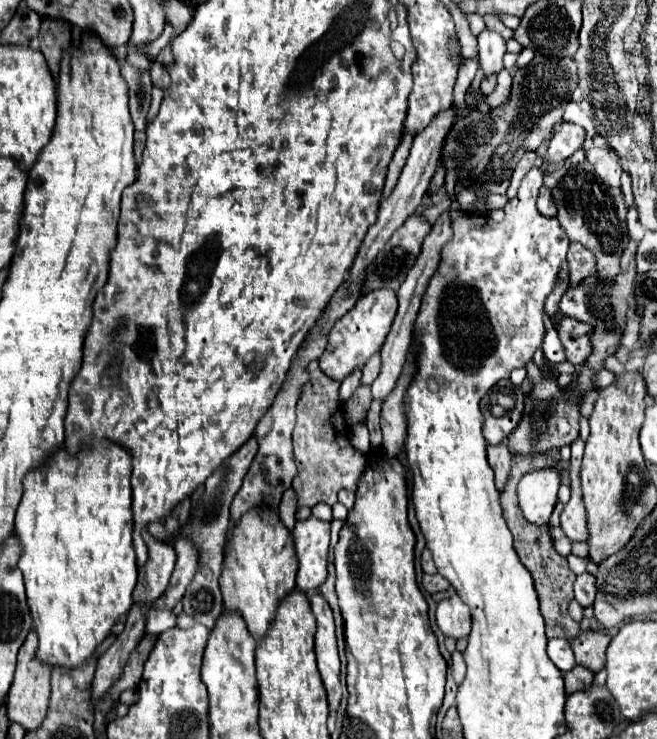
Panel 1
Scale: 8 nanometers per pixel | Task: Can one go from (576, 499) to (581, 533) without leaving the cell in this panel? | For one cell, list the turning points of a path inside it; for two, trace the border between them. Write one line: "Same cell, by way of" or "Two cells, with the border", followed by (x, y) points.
Same cell, by way of (577, 516)

